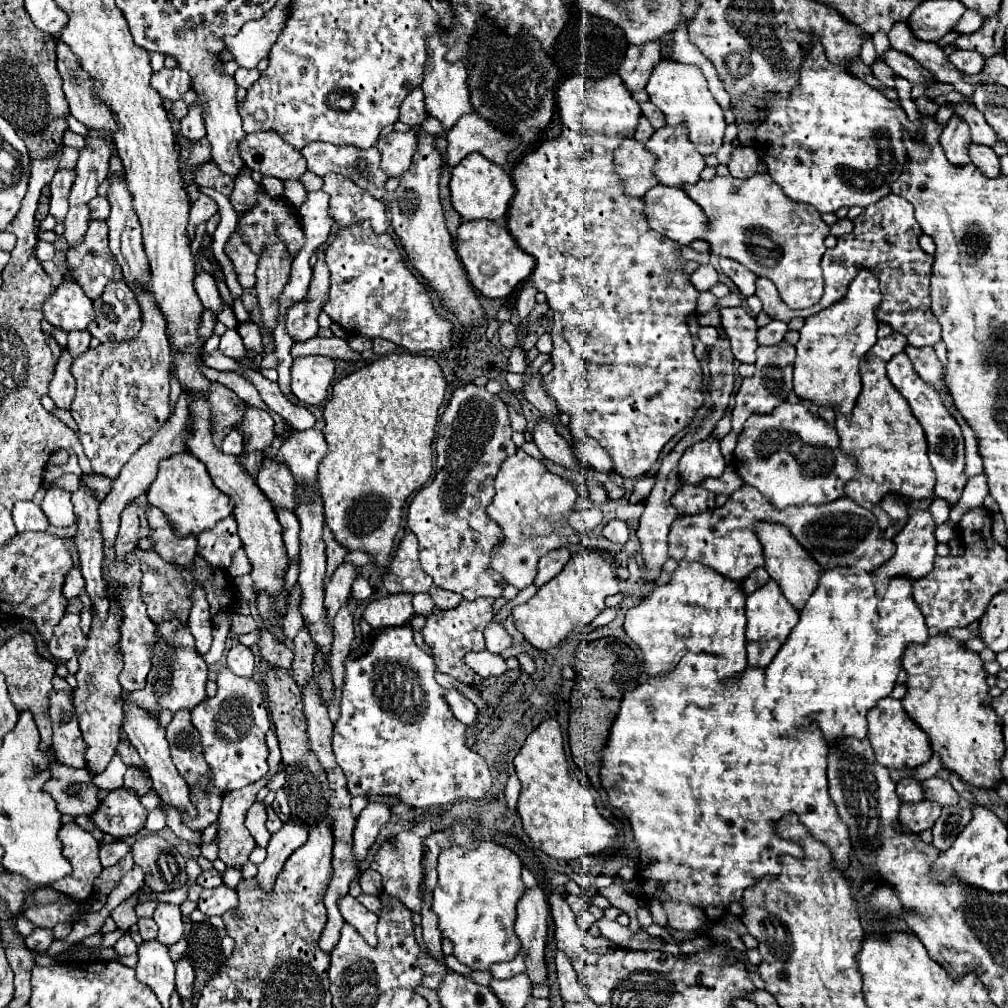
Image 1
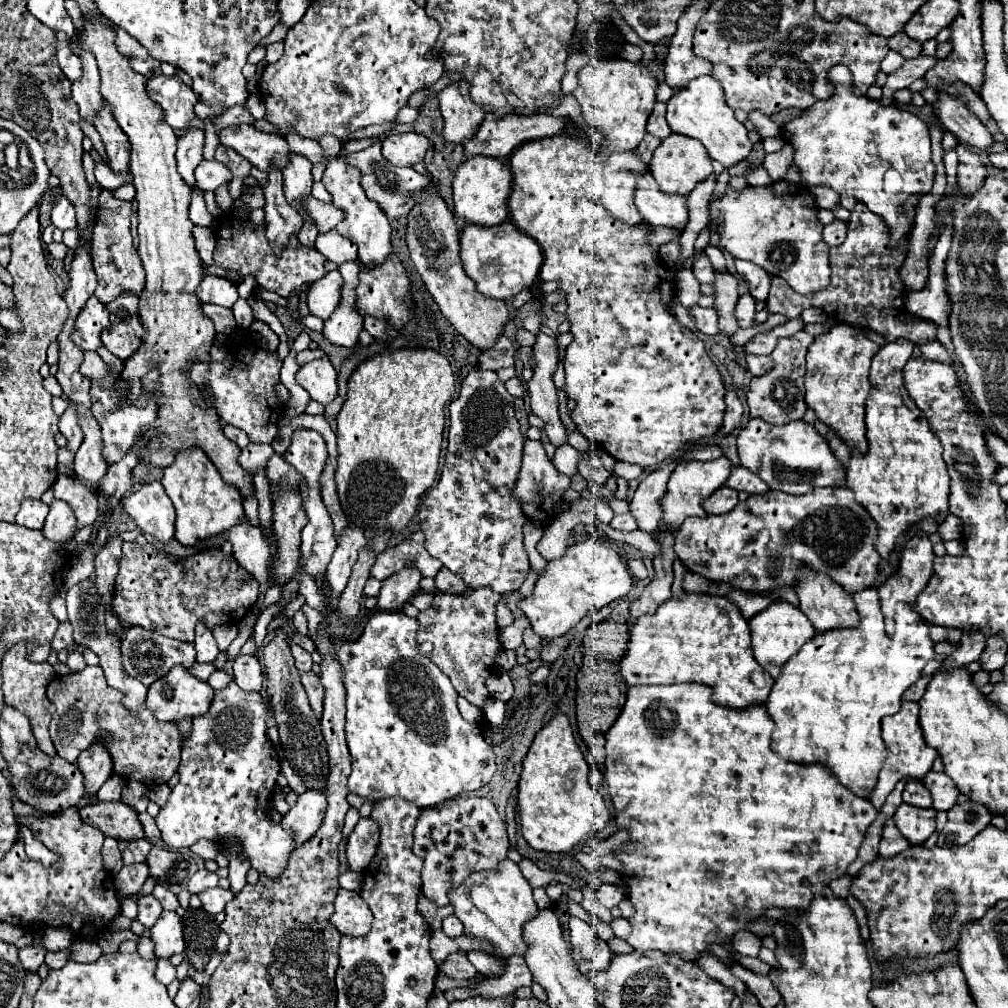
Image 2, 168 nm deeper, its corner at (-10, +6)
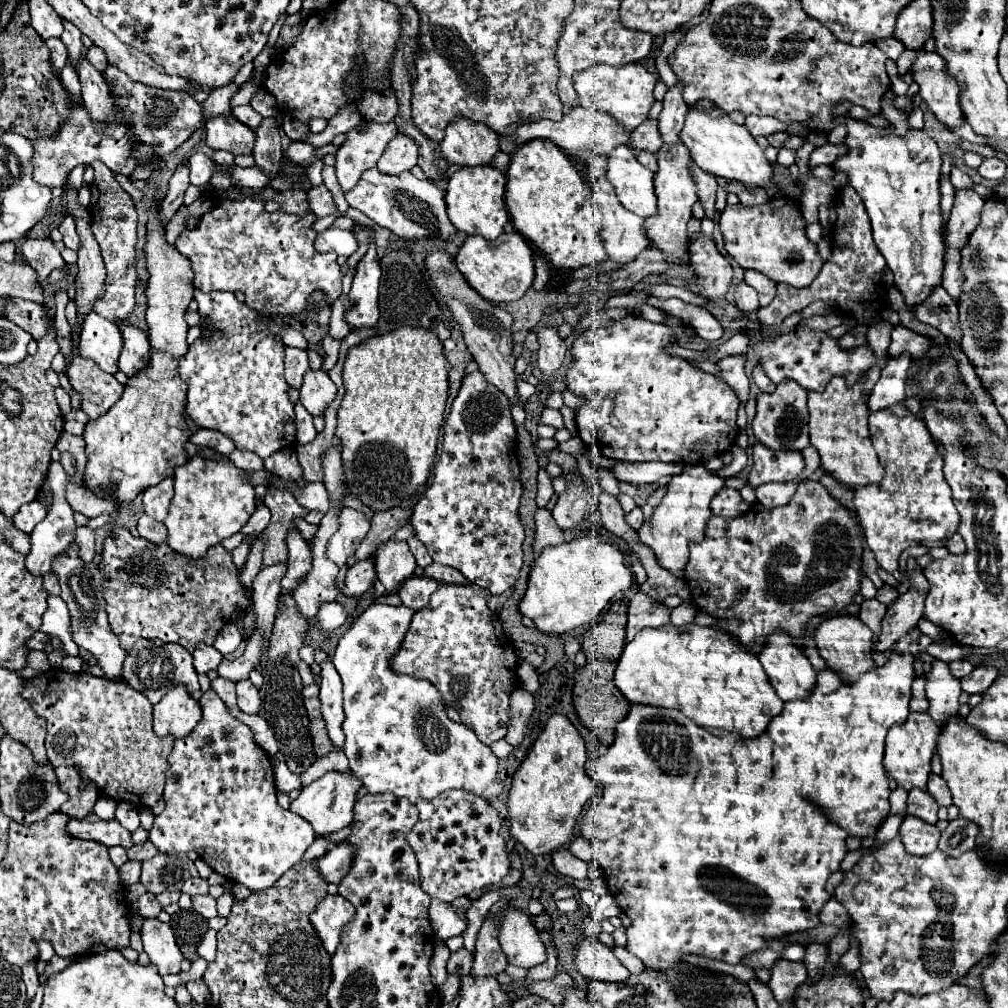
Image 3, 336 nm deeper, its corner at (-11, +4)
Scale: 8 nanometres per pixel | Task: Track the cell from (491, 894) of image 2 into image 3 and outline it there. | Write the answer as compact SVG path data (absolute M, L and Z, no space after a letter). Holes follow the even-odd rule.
M505 909L505 915L501 917L499 943L509 965L531 969L547 959L545 945L541 943L537 929L529 915L519 909Z

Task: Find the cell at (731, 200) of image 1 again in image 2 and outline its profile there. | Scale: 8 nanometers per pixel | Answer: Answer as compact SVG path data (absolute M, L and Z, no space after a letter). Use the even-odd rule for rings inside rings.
M776 181L764 187L746 185L742 189L726 187L726 193L708 205L714 227L720 235L720 247L736 259L746 259L782 277L796 293L812 295L830 285L828 245L822 239L824 225L818 219L818 207L810 191L788 181Z

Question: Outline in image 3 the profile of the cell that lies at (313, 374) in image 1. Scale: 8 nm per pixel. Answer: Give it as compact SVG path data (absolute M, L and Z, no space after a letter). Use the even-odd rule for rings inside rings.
M307 371L299 391L299 401L311 415L323 415L329 403L335 399L337 387L325 371Z

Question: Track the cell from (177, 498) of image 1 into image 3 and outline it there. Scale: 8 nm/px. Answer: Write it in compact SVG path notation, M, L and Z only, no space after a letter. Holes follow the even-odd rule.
M195 455L175 469L173 479L175 495L169 505L169 515L163 521L167 527L167 545L191 559L203 559L209 547L241 531L257 507L249 473L237 469L227 457L207 459L203 455Z

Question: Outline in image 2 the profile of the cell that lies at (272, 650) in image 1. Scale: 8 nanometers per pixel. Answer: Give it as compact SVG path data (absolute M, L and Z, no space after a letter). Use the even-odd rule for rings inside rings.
M292 643L292 645L290 645L290 651L292 651L292 657L294 657L296 667L298 667L300 671L310 671L310 669L312 669L312 657L310 657L310 653L308 653L306 649L302 649L300 645Z

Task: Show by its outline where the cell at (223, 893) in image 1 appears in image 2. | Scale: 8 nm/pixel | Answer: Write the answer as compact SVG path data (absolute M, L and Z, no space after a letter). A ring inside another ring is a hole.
M214 887L214 889L206 889L206 891L202 891L198 897L200 897L200 901L202 901L202 907L204 907L208 913L216 915L216 913L224 911L224 907L226 907L228 901L234 899L234 893L232 893L230 889Z

